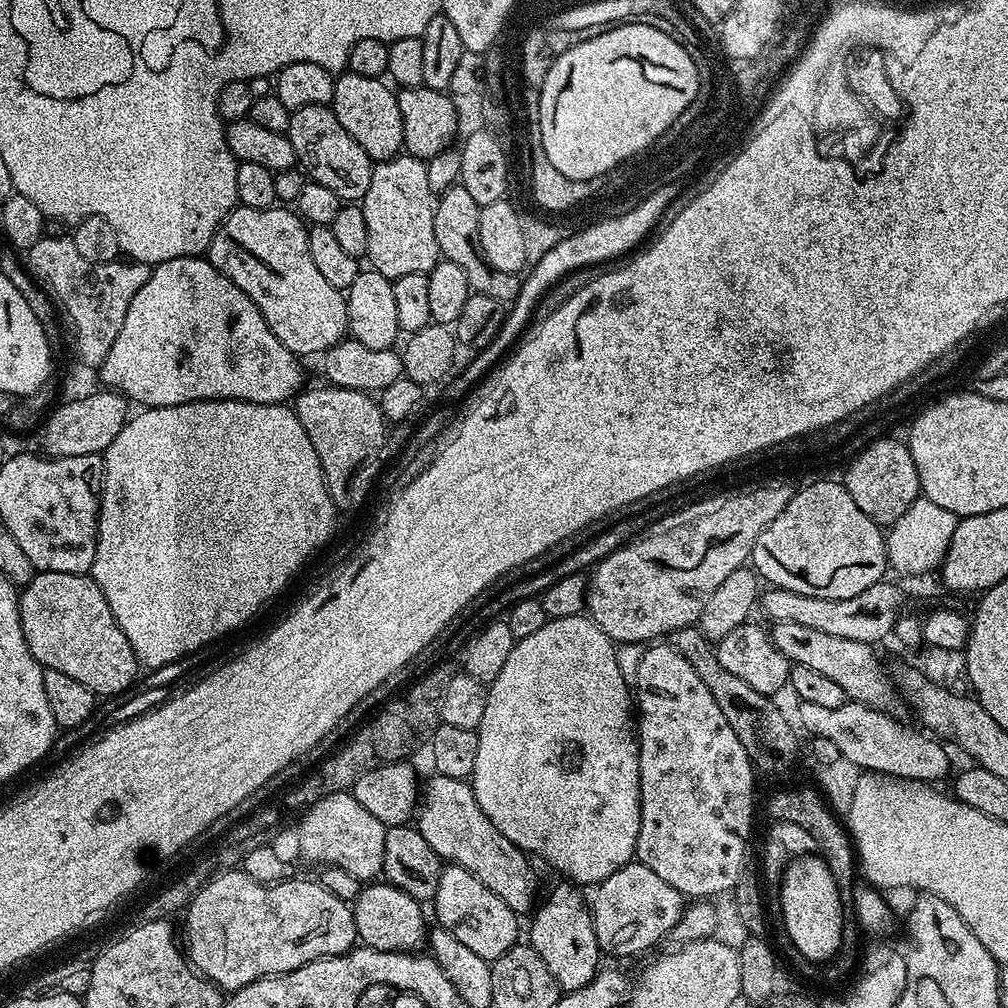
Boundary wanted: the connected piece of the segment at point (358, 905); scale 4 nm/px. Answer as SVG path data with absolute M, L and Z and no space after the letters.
M368 882L351 901L352 917L359 943L365 948L383 952L419 953L425 947L429 925L424 925L421 901L415 900L406 890L387 882Z

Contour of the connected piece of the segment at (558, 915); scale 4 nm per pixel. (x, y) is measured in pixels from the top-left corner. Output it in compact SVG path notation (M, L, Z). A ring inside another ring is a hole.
M560 882L531 913L532 925L526 936L527 943L538 950L542 962L546 962L546 970L554 974L554 982L558 982L561 993L582 990L582 986L593 980L602 967L602 953L592 925L592 914L586 900L580 897L580 892L579 887Z

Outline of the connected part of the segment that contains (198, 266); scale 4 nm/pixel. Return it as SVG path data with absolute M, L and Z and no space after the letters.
M183 256L182 258L170 258L166 262L155 265L149 271L146 278L146 286L134 294L134 302L130 302L130 310L126 310L126 322L122 322L122 330L118 330L118 338L114 338L114 346L110 346L110 354L106 354L103 364L99 365L98 372L104 379L105 389L118 392L129 401L137 400L144 408L165 408L166 406L178 406L179 404L193 404L199 400L245 400L255 404L283 404L291 401L296 393L301 391L305 383L304 372L300 369L301 361L296 353L291 352L266 326L258 306L230 282L230 278L223 276L218 269L206 258L200 256Z

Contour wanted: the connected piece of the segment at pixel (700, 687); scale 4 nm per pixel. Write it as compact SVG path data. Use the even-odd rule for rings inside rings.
M656 642L644 648L644 657L642 662L638 662L638 674L634 681L634 708L638 713L640 742L640 833L636 839L635 859L650 866L650 870L654 870L658 878L670 882L670 886L674 886L674 890L678 890L685 898L720 897L722 893L734 887L746 869L744 859L748 856L748 839L752 836L752 811L756 808L757 773L754 771L753 762L746 750L742 750L742 742L738 742L738 734L734 734L730 722L726 722L718 702L714 702L714 694L706 690L706 682L702 682L702 678L694 674L694 666L690 666L690 662L686 662L686 658L682 658L682 654L678 654L678 650L674 650L671 643Z

